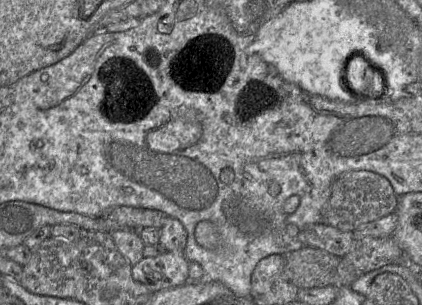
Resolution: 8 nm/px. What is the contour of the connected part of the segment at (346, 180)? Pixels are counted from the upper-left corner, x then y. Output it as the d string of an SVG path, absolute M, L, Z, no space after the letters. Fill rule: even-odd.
M348 171L342 173L333 183L323 213L323 223L342 231L352 232L363 224L393 213L397 200L398 197L385 177L371 171Z

